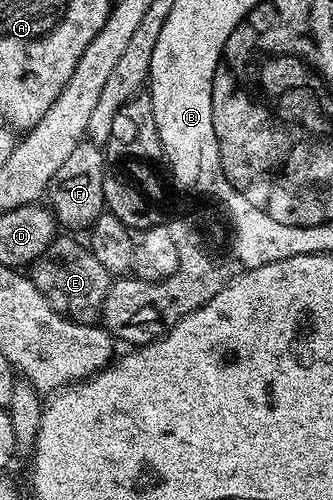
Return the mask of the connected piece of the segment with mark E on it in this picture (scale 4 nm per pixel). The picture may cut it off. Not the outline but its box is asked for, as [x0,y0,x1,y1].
[30,235,114,325]

